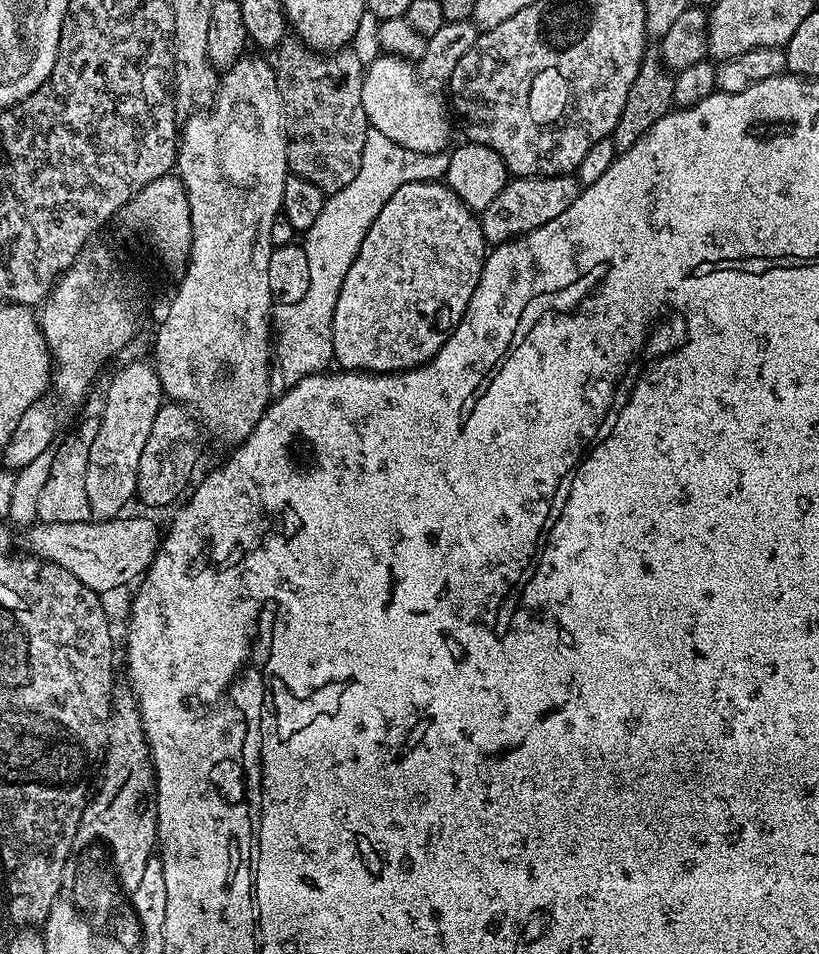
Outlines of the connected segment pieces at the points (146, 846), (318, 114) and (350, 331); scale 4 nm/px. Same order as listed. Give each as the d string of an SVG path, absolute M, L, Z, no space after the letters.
M124 690L112 701L112 719L108 721L108 747L102 757L102 771L84 806L76 839L81 845L97 840L108 847L115 879L120 881L121 888L128 894L140 885L146 862L150 862L157 851L156 772L152 769L152 755L148 753L144 724L140 721L140 707L131 691Z
M285 38L280 47L275 49L274 56L276 56L274 67L276 69L276 81L278 82L278 94L282 98L282 114L284 115L284 125L286 126L286 154L288 155L289 173L298 178L306 178L306 182L314 182L314 186L318 186L318 190L322 190L326 194L342 190L342 186L346 186L358 175L358 166L362 166L362 146L366 146L366 134L370 127L366 118L366 110L362 106L362 82L364 81L365 66L360 63L351 46L339 48L337 52L321 54L313 52L301 40L295 38Z
M423 180L422 182L410 182L402 186L392 197L386 206L382 206L378 218L374 218L374 226L366 234L366 242L362 242L362 250L358 250L358 258L354 258L354 266L346 273L346 282L342 282L342 294L338 294L338 306L334 306L334 326L332 327L332 351L333 361L341 369L349 372L405 372L411 368L421 368L430 358L442 350L444 343L454 334L458 322L466 315L466 306L470 306L470 298L480 281L480 275L484 269L486 255L486 241L477 213L454 194L454 190L448 188L447 183L435 180Z

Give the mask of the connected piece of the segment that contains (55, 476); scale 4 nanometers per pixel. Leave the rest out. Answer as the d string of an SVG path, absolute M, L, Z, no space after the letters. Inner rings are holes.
M99 417L84 419L77 430L72 431L65 442L59 441L48 464L48 478L37 504L38 518L43 523L65 524L91 519L89 498L86 497L86 471L89 462L91 443L98 434ZM62 442L62 443L61 443Z

